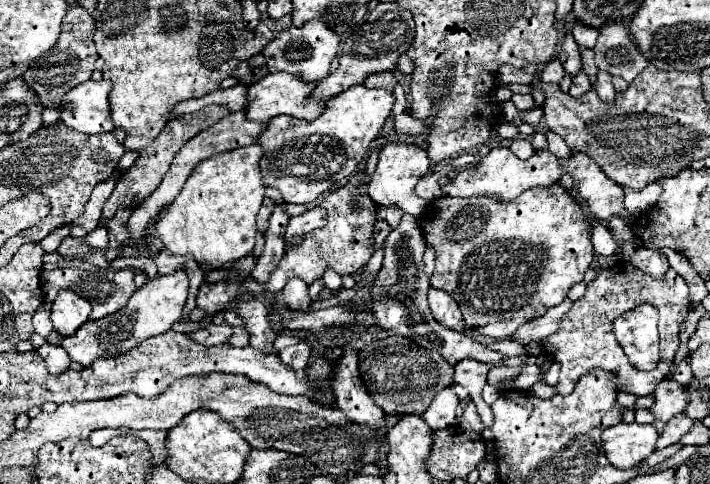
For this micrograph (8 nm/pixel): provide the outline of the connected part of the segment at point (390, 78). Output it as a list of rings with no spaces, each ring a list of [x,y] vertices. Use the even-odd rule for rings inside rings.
[[[378,72],[378,74],[372,74],[372,76],[368,76],[366,80],[364,80],[364,86],[366,88],[384,88],[384,90],[394,90],[394,86],[396,86],[396,76],[392,74],[392,72]]]

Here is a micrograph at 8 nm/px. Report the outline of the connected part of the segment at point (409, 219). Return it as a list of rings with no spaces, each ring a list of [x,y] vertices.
[[[404,214],[400,226],[394,228],[382,244],[384,262],[382,262],[382,268],[380,268],[374,284],[370,286],[370,304],[374,310],[376,326],[386,330],[388,334],[400,334],[400,336],[410,338],[418,346],[436,350],[450,364],[456,364],[464,358],[474,358],[482,364],[490,364],[492,368],[506,368],[504,366],[506,356],[502,352],[490,350],[488,346],[476,342],[474,338],[466,336],[464,332],[456,332],[456,330],[450,330],[450,328],[438,324],[434,320],[434,316],[430,314],[428,300],[426,300],[430,280],[424,274],[424,260],[422,260],[424,250],[426,250],[426,242],[422,238],[418,222],[420,220],[416,216]]]

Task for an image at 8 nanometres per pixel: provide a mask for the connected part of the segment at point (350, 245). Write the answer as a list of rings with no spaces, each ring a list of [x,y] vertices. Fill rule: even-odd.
[[[358,172],[350,176],[346,184],[328,194],[322,200],[322,208],[328,212],[328,224],[320,230],[312,230],[310,234],[304,236],[304,244],[292,246],[284,258],[280,260],[280,266],[272,272],[270,280],[266,283],[266,289],[271,297],[276,295],[284,288],[284,284],[296,276],[302,278],[306,284],[310,284],[314,278],[320,278],[324,268],[330,266],[334,268],[340,276],[344,274],[356,274],[364,268],[364,264],[372,256],[372,228],[376,222],[376,204],[368,198],[367,193],[368,180],[364,172]],[[361,185],[362,186],[358,186]]]

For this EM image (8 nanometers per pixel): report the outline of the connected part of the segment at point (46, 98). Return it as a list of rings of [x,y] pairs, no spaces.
[[[82,6],[68,8],[64,22],[62,22],[62,34],[60,34],[56,46],[50,48],[48,52],[44,52],[40,58],[36,58],[24,72],[22,78],[38,94],[40,102],[46,108],[48,106],[58,108],[62,102],[62,96],[66,92],[70,92],[78,84],[84,84],[90,80],[90,74],[94,72],[94,62],[98,58],[96,46],[92,42],[92,34],[94,34],[94,18],[88,14],[88,10],[84,10]]]

